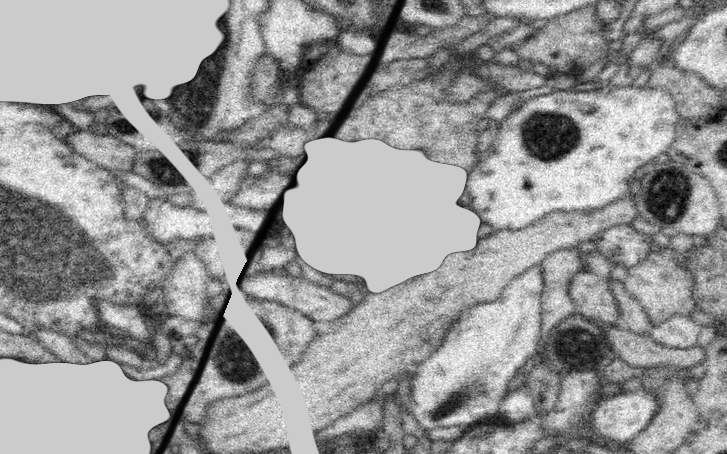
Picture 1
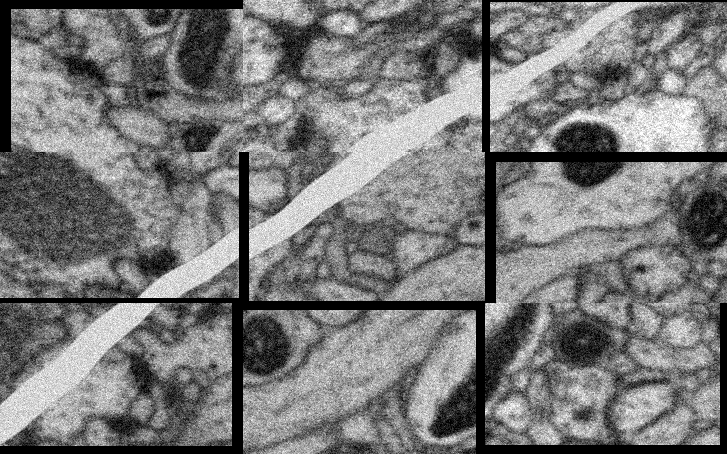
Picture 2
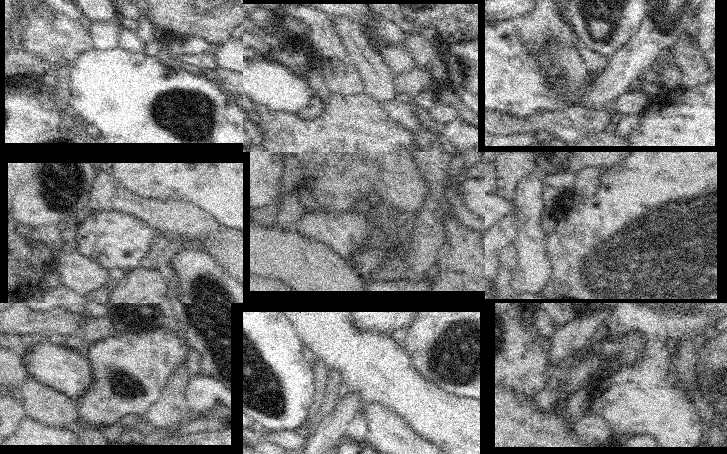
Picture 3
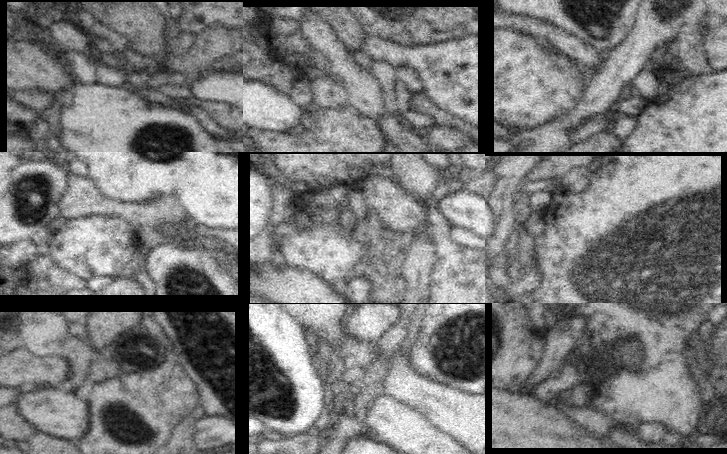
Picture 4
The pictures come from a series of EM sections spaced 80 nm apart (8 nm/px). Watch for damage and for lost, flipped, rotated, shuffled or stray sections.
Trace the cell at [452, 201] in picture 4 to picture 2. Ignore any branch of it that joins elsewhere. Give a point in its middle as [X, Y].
[266, 191]

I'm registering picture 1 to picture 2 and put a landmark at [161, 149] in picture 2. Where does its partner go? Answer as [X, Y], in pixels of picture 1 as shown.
[141, 177]

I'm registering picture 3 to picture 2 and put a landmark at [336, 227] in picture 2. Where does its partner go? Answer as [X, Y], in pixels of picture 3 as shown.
[431, 218]

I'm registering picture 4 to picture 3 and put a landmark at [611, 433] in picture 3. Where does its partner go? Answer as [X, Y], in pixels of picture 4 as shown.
[614, 428]

